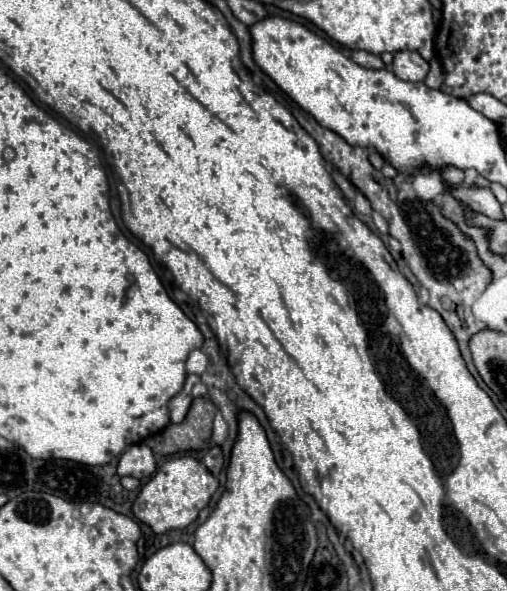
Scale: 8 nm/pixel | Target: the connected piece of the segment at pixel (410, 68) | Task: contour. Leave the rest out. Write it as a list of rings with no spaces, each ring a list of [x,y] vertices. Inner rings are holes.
[[[399,51],[395,53],[393,73],[403,81],[425,81],[429,73],[429,63],[417,51]]]

